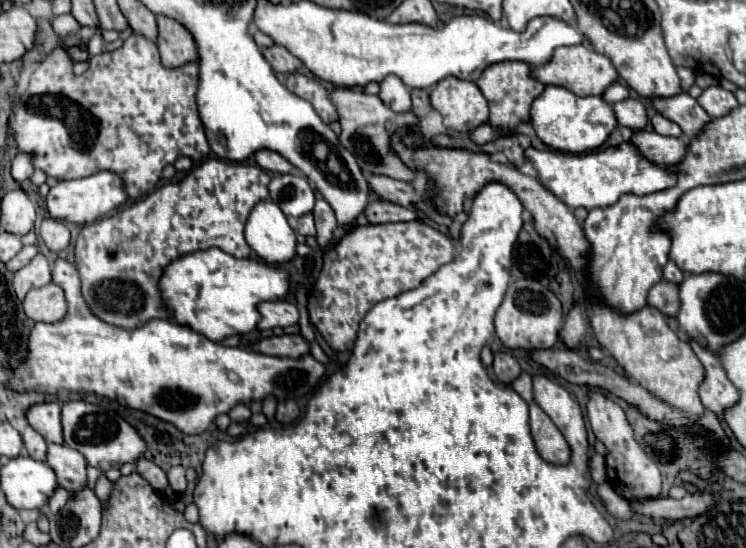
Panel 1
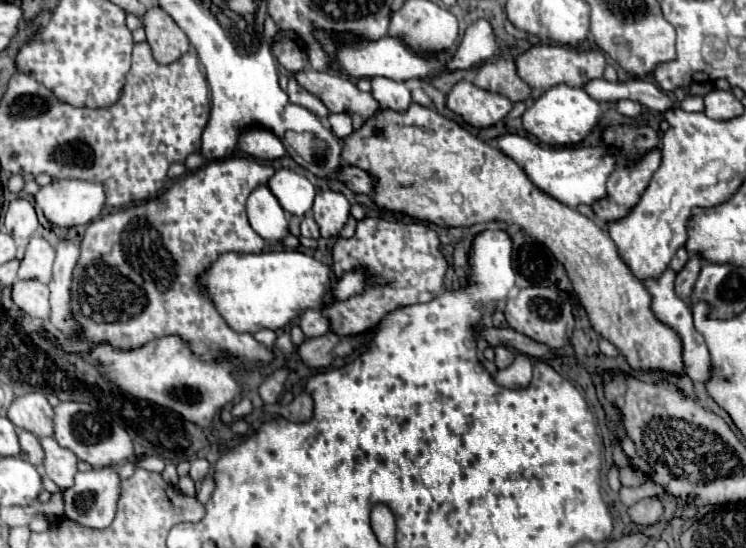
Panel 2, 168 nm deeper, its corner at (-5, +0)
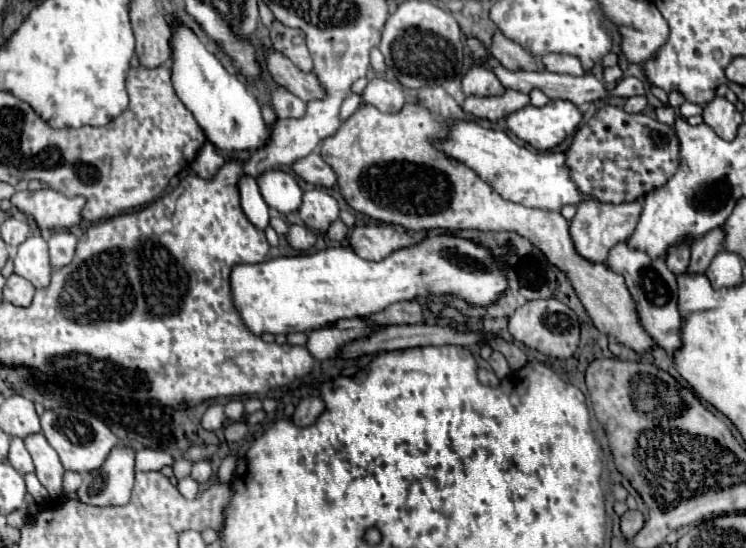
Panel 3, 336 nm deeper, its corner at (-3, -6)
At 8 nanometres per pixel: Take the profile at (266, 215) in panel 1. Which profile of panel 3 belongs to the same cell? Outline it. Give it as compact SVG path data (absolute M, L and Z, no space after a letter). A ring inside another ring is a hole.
M241 177L239 181L239 193L241 193L241 207L245 217L257 227L267 229L269 227L269 207L263 201L263 195L259 191L259 185L253 177Z

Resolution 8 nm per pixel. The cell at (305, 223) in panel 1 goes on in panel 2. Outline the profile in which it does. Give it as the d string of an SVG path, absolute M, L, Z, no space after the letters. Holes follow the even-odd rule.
M307 215L307 217L301 221L301 235L303 235L303 237L311 237L311 239L319 239L319 227L317 227L317 223L313 221L311 215Z

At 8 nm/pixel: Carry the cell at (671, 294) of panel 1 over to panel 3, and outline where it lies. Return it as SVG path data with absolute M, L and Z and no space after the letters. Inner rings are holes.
M713 229L705 237L697 239L691 245L691 263L687 267L689 275L703 275L707 271L707 265L711 259L723 249L723 231Z

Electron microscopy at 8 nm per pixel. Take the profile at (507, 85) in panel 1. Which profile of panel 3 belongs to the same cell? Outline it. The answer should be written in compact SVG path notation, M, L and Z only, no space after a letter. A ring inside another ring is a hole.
M475 65L463 77L463 93L465 95L503 95L505 87L501 85L499 77L487 65Z

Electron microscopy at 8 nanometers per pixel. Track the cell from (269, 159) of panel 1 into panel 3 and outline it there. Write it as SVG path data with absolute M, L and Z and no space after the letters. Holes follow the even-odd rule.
M187 27L173 29L173 87L177 97L195 115L207 139L221 151L257 151L267 145L271 127L263 121L257 99L247 93L245 81L229 73L215 53L207 49Z

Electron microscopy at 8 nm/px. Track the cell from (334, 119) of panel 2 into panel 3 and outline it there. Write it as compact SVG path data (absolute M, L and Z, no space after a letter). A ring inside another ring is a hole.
M351 93L345 101L343 101L343 105L341 105L341 113L339 113L339 117L341 117L341 121L345 121L347 117L351 117L359 107L363 105L363 99L359 97L359 95L355 95L355 93Z

